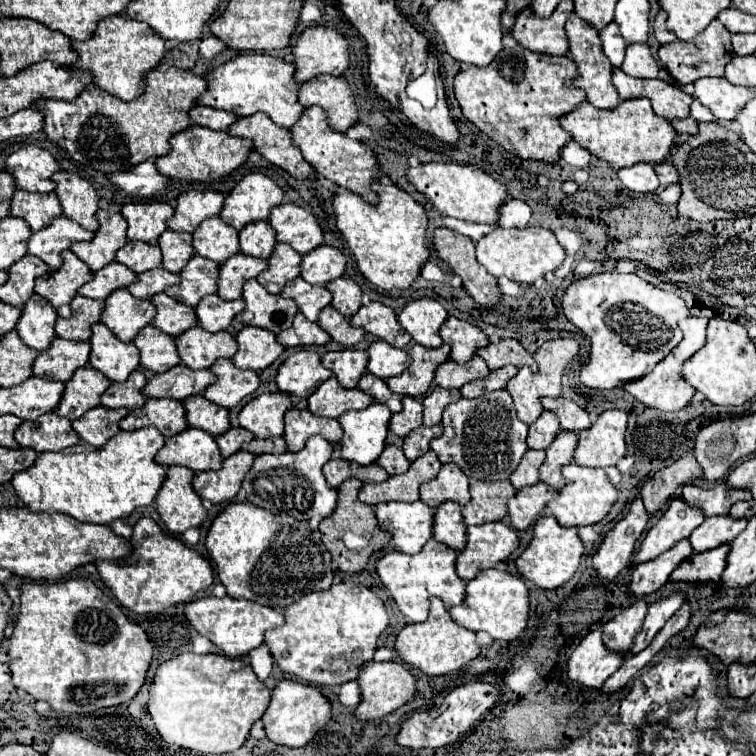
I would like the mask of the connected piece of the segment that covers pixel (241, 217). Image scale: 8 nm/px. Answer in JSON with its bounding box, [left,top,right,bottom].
[220,172,284,230]

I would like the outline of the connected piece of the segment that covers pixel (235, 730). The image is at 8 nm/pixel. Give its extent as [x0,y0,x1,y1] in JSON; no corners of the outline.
[148,652,272,754]

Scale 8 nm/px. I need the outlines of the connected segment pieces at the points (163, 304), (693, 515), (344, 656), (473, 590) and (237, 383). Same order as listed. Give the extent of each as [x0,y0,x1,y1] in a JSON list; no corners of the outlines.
[[152,292,198,336],[634,498,704,564],[266,582,390,686],[450,570,530,640],[204,360,260,408]]

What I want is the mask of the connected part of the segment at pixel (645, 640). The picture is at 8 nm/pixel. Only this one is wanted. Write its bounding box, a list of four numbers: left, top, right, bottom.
[632,594,682,654]

